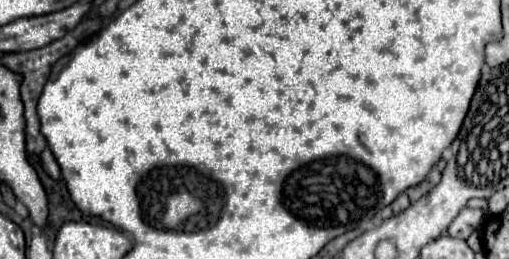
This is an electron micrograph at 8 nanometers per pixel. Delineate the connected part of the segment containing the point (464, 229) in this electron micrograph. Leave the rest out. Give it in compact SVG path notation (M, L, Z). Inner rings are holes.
M461 209L459 215L453 219L453 223L447 227L449 235L451 237L457 237L457 239L467 239L473 231L479 229L479 225L483 223L485 219L485 211L483 209Z

